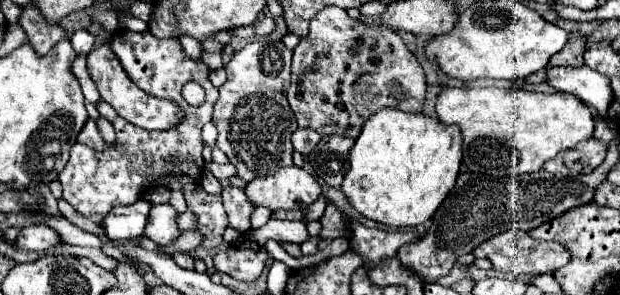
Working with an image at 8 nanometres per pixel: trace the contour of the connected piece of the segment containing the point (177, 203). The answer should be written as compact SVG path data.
M173 190L173 192L171 192L171 196L169 196L169 202L167 202L167 204L169 204L169 206L173 206L177 214L183 214L183 212L187 210L187 206L185 206L185 198L183 198L183 194L181 194L179 190Z

